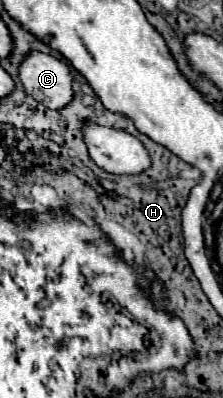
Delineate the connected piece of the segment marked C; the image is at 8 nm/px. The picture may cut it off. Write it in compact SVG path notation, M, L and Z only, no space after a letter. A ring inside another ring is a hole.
M29 51L19 63L19 79L25 87L25 93L45 103L49 109L65 107L73 99L73 79L69 67L39 51Z

